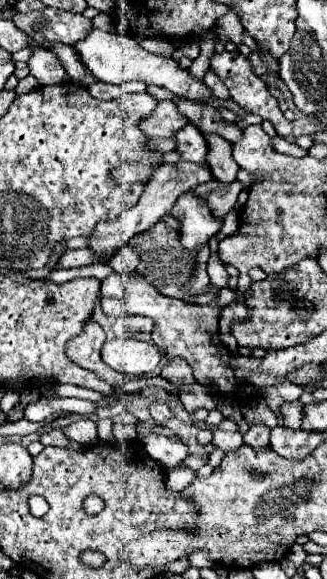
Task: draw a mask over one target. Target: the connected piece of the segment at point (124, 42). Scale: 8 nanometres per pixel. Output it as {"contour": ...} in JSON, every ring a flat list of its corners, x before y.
{"contour":[[91,27,81,41,73,43,73,49,79,55,81,65,97,81,123,85,123,83,135,79,135,81,143,81,147,85,161,85,161,87,169,89,171,93,181,95,185,99,197,99,199,101,199,99,209,99,211,97,211,93,205,87,205,83,199,83,193,77,189,77,189,73,185,69,181,69,175,59,165,59,165,57,159,57,159,55,151,55,135,39,131,39,127,35,107,33,103,29]]}

